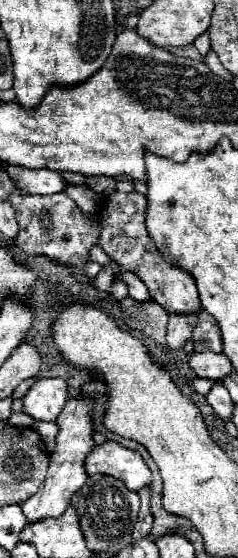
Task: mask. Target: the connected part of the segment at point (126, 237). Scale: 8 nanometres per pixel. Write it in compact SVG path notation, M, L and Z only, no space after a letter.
M121 191L111 193L107 197L107 207L99 209L99 217L101 217L99 245L111 257L111 261L115 261L125 271L135 273L147 285L151 297L163 309L167 309L169 313L179 313L179 315L181 313L183 315L193 315L201 309L195 279L187 271L183 271L179 267L173 267L173 265L163 261L161 253L157 251L153 239L149 237L149 233L145 229L145 221L143 221L145 207L147 207L145 195L139 195L135 191L131 191L131 193L121 193Z

